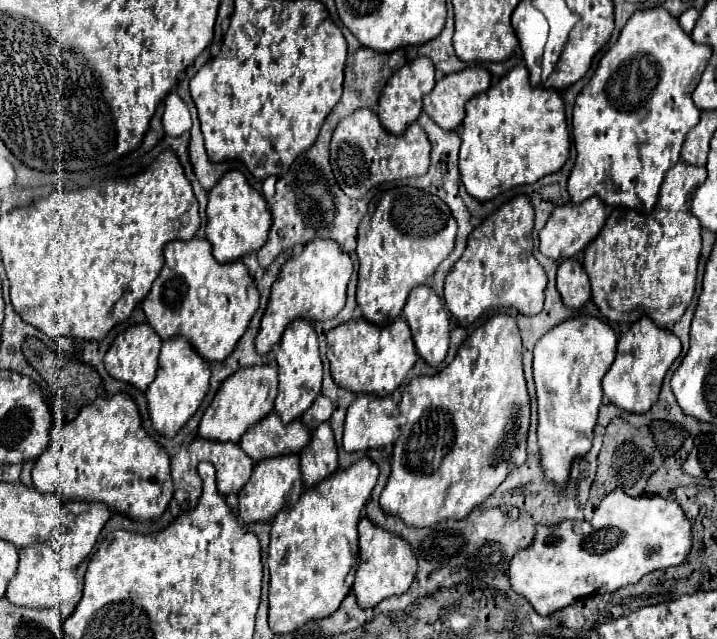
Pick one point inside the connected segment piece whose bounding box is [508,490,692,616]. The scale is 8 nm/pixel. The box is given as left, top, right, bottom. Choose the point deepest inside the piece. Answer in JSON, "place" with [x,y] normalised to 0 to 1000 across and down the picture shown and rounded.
{"place":[877,839]}

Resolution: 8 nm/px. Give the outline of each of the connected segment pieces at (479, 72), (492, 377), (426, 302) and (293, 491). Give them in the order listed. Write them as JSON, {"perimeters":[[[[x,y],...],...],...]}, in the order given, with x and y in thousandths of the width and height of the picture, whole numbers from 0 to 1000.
{"perimeters":[[[[650,106],[619,119],[605,141],[591,150],[591,175],[619,203],[636,203],[650,175],[647,163],[683,138],[683,113],[675,106]]],[[[692,491],[689,498],[683,498],[675,510],[664,513],[639,545],[636,560],[608,588],[586,588],[586,592],[575,592],[572,601],[566,604],[561,626],[558,626],[558,645],[566,651],[566,670],[563,679],[552,689],[550,695],[550,710],[547,710],[547,742],[541,748],[541,757],[530,776],[530,792],[541,808],[558,808],[569,823],[603,823],[605,817],[616,817],[625,811],[642,814],[647,808],[653,808],[664,792],[669,792],[703,751],[706,745],[714,739],[717,729],[725,729],[734,723],[734,676],[736,676],[736,664],[739,664],[739,623],[736,623],[736,610],[734,610],[734,595],[731,595],[731,582],[728,582],[728,535],[725,535],[725,520],[720,510],[720,501],[709,491]]],[[[580,448],[569,463],[569,473],[561,485],[561,495],[575,516],[575,529],[577,529],[583,554],[594,563],[594,570],[611,573],[622,560],[622,551],[625,551],[628,488],[625,488],[622,476],[608,463],[608,457],[600,448]]],[[[399,710],[399,714],[385,714],[385,717],[371,717],[365,723],[357,723],[346,757],[332,773],[335,811],[343,820],[377,814],[391,798],[413,789],[421,770],[424,770],[424,754],[421,754],[421,742],[418,742],[416,710]]]]}

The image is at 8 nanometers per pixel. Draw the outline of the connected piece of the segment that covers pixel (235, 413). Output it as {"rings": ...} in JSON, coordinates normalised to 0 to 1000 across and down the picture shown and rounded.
{"rings":[[[351,573],[332,579],[321,592],[315,592],[298,620],[296,632],[287,638],[276,679],[290,689],[324,689],[335,692],[340,676],[371,654],[382,638],[382,623],[388,617],[388,579],[379,573]]]}

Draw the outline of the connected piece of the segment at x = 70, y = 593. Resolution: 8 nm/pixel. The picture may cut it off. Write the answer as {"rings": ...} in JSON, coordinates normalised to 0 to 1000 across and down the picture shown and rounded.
{"rings":[[[47,851],[42,858],[28,858],[28,883],[22,901],[8,920],[8,936],[28,951],[73,951],[100,939],[109,926],[109,905],[103,892],[84,889],[81,867],[67,851]]]}

